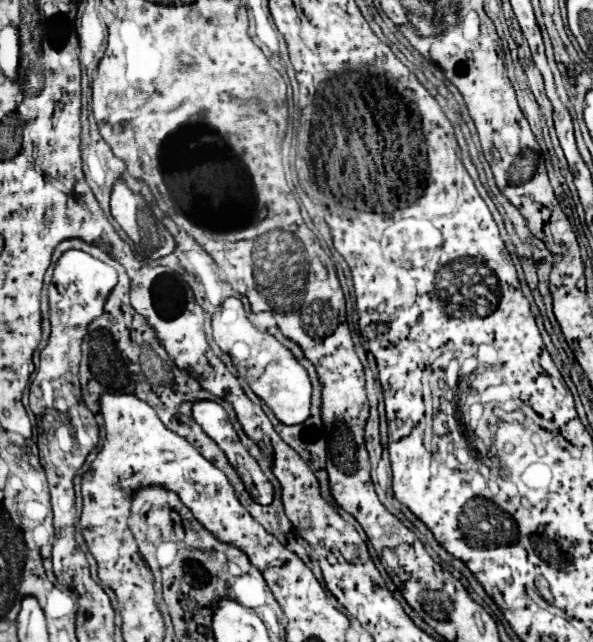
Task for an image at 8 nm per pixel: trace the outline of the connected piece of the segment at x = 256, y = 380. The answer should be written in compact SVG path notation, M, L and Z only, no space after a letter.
M228 298L220 304L220 308L212 316L214 340L228 352L240 376L246 378L254 394L264 400L276 418L286 426L296 426L308 420L310 416L310 400L312 400L312 382L306 368L296 360L296 356L286 350L274 336L256 330L246 318L246 310L238 298Z

